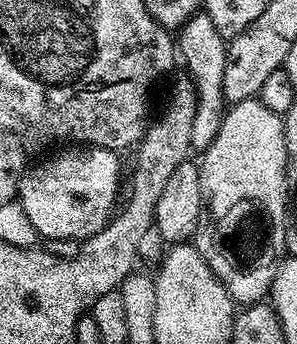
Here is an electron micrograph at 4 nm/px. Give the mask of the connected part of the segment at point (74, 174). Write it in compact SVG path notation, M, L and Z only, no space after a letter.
M78 146L66 149L69 150L45 161L40 160L28 168L20 178L17 200L25 209L38 236L49 239L84 241L101 232L116 214L117 207L115 205L119 193L118 154L114 150L95 146Z

